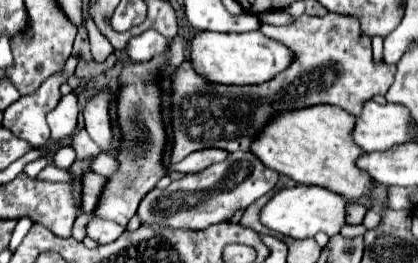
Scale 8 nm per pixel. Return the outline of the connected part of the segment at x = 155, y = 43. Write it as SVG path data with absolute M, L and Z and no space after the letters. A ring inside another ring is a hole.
M148 30L128 42L128 54L134 62L144 62L158 54L164 54L166 48L168 48L168 40L156 30Z

